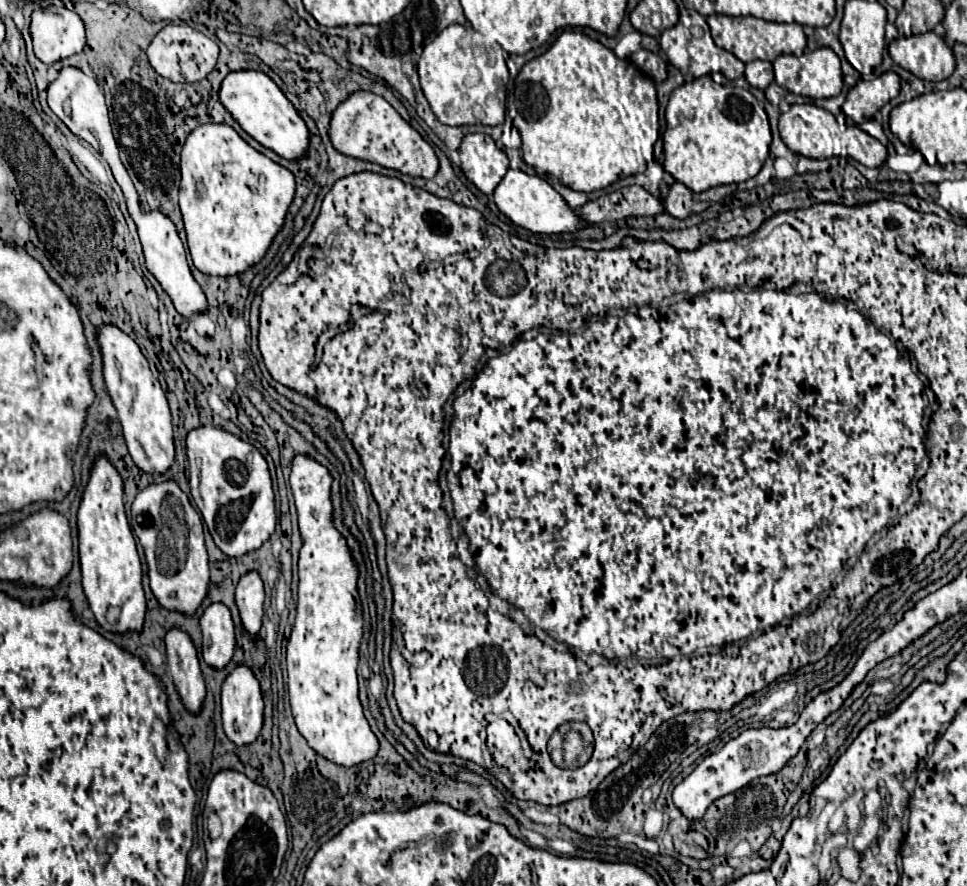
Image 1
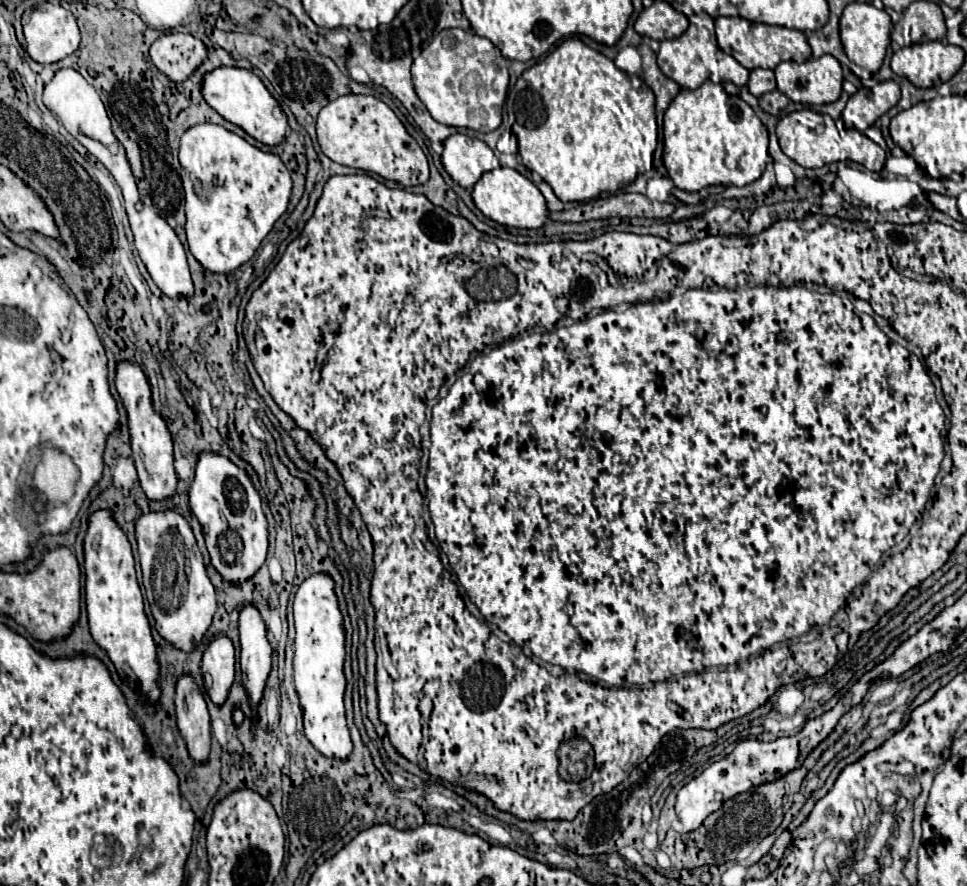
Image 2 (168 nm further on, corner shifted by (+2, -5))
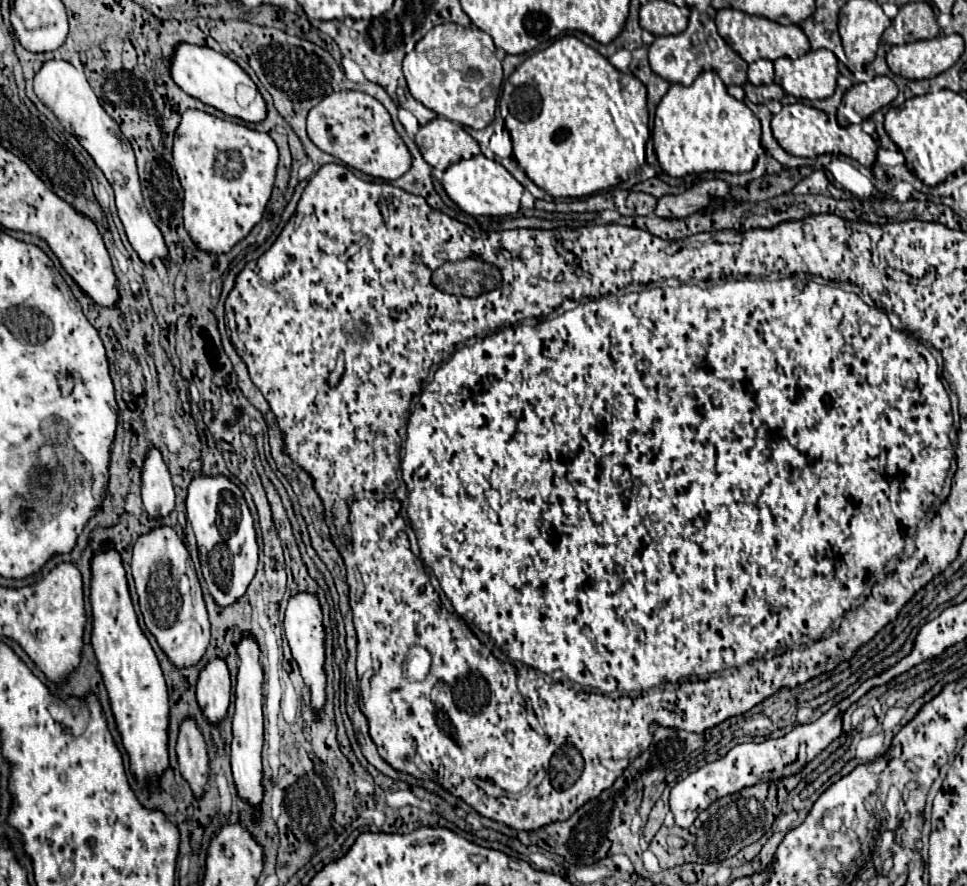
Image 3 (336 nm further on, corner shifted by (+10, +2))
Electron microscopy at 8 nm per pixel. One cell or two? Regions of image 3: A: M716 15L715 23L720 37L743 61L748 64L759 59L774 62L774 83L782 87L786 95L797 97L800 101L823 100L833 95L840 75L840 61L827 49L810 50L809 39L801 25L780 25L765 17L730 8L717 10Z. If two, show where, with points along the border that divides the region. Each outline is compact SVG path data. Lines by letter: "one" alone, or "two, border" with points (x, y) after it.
A: two, border (810, 50), (796, 58), (781, 56), (773, 61)

